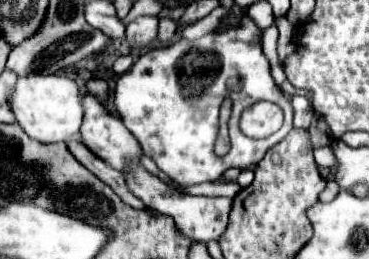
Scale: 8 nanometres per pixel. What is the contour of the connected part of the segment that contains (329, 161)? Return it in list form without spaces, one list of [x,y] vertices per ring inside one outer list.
[[[321,147],[315,151],[315,161],[319,167],[335,167],[337,165],[337,159],[333,155],[333,149],[331,147]]]

